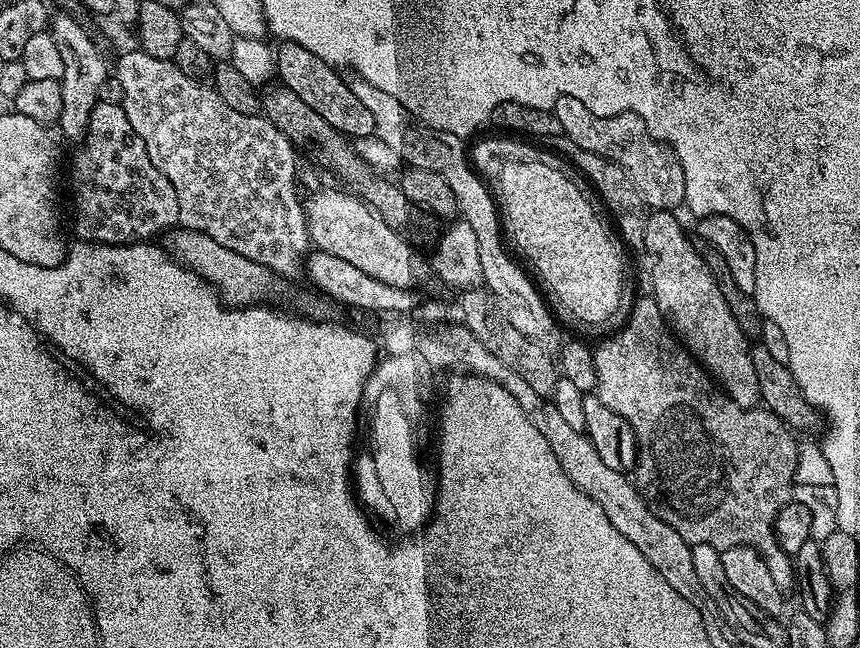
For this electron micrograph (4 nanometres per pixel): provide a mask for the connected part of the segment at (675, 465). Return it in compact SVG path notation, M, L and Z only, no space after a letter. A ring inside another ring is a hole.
M651 294L638 297L636 305L632 308L632 313L628 316L628 325L617 336L612 336L609 340L602 341L600 349L598 347L595 349L594 370L596 371L594 395L603 404L610 406L610 410L614 410L614 414L622 414L622 418L626 418L626 422L630 422L630 426L636 431L638 459L634 469L634 483L636 491L648 503L648 508L651 512L658 514L658 518L662 518L662 522L666 522L666 526L674 526L674 530L678 530L678 534L682 534L682 538L687 544L705 544L721 550L730 546L749 544L751 548L755 548L759 552L760 557L766 562L766 566L770 566L770 574L774 577L778 590L785 594L791 593L796 586L794 560L789 553L784 551L776 535L774 517L782 507L781 501L793 495L794 481L797 479L797 477L795 478L796 440L792 437L794 435L793 429L785 424L779 416L769 412L767 408L763 406L740 408L738 402L734 402L727 396L718 387L715 379L697 363L692 353L674 335L668 323L665 322L664 315L658 310L658 302Z

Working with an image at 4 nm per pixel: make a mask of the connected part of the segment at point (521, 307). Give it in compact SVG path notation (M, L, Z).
M356 78L351 81L351 86L354 94L358 94L362 106L366 106L366 110L370 110L374 118L375 139L383 147L385 144L394 155L401 156L406 162L405 165L437 172L450 186L459 215L470 226L470 230L474 230L478 240L478 259L482 262L483 287L492 293L502 314L506 314L506 322L510 322L514 330L526 334L526 338L539 344L549 354L555 353L562 343L560 328L556 325L547 302L540 297L541 289L539 287L536 289L532 285L533 277L531 275L528 277L508 257L508 252L504 249L505 237L502 235L502 216L498 211L497 197L493 193L492 196L488 193L488 188L484 185L487 183L474 171L465 141L461 137L444 132L438 126L429 126L421 122L400 103L398 98L391 97L389 92L378 90L378 86L370 86L370 82Z

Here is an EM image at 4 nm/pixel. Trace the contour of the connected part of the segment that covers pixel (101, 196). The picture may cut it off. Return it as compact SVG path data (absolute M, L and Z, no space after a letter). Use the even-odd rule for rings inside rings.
M98 102L90 114L90 126L84 139L75 145L76 153L72 156L72 188L76 191L76 200L80 208L97 224L91 239L98 244L134 244L148 242L152 236L163 234L180 224L178 198L174 194L174 186L150 162L150 154L146 154L146 146L138 134L134 134L134 126L130 126L130 118L126 118L123 103L110 105Z

